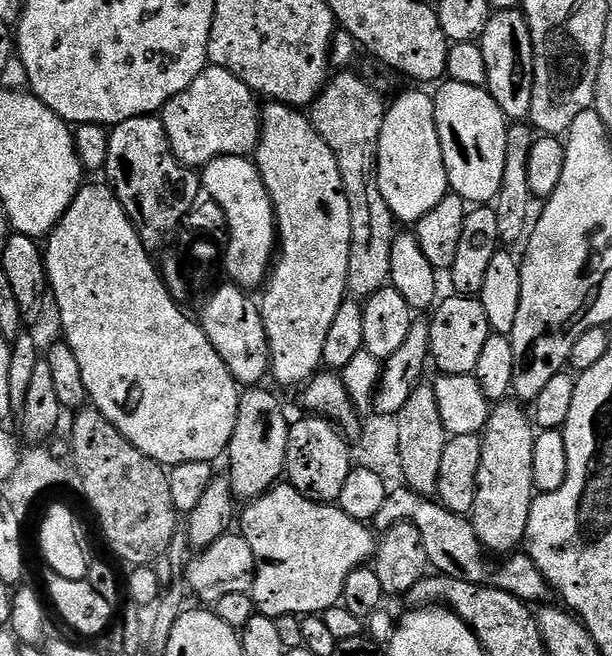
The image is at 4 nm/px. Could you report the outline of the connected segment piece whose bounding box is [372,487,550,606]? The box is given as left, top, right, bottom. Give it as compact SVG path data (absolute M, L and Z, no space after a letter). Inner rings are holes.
M411 488L388 494L386 501L382 502L382 507L372 521L373 529L380 534L388 532L396 524L409 523L415 526L422 536L422 546L426 546L428 563L441 576L458 578L466 582L484 586L491 581L503 592L508 592L523 600L529 606L540 606L544 600L550 596L550 585L545 576L538 570L536 563L527 554L512 554L508 560L492 576L492 568L488 565L489 557L486 549L480 545L480 539L476 536L476 531L468 516L454 514L449 508L437 502L435 499L418 495ZM492 576L492 580L490 579ZM544 600L544 601L543 601Z

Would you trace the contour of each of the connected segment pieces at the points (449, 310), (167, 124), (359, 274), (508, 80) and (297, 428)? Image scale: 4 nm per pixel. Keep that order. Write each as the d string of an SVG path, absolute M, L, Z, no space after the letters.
M448 294L443 300L444 297L435 305L428 325L431 363L436 363L435 371L445 376L471 376L476 371L479 354L485 348L488 336L493 333L486 310L482 310L482 302L474 296Z
M209 66L182 90L182 94L166 102L162 110L166 138L176 161L185 168L200 170L220 156L251 157L255 153L260 141L262 104L250 88L235 86L228 92L228 84L236 83L237 78L230 70Z
M340 70L329 79L320 97L310 106L310 119L320 137L326 142L326 146L334 150L334 158L338 158L342 186L350 202L352 245L350 246L348 290L353 297L367 298L389 283L390 252L398 235L398 221L393 216L390 206L386 206L386 198L382 198L382 190L378 190L378 138L382 134L386 100L380 97L379 90L370 81L363 80L354 71Z
M493 11L486 30L479 38L482 58L486 58L486 85L488 93L498 102L502 114L512 122L524 122L532 115L534 98L534 46L530 38L530 26L523 11Z
M315 414L305 417L288 429L284 463L287 483L319 504L335 505L342 494L342 485L354 467L349 441L327 419Z

